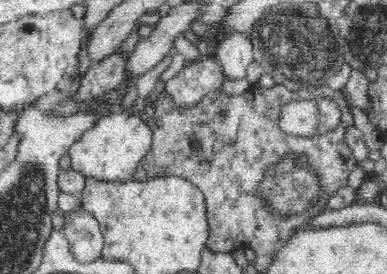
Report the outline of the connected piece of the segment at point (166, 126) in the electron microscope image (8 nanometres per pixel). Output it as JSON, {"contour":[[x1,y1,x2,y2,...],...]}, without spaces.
{"contour":[[276,83,271,85,271,87,261,87,252,86,249,90,245,92,238,93,236,91,226,91,224,87,219,90,211,90,207,92,197,103,190,105,180,105,171,97,171,94,163,90,161,95,153,95,154,105,155,105,155,115,152,121,150,121,150,126,152,127,153,145,149,150,149,153,143,159,143,167,146,170,148,177,158,178,163,175,175,175,182,177,183,179,189,180,191,183,195,184,205,196,205,201,207,202,207,217,209,219,209,239,207,241,206,248,211,252,231,252,237,250,245,250,247,248,247,243,253,247,259,247,259,241,269,241,273,237,279,239,279,250,281,250,286,242,303,227,303,223,315,215,319,211,326,210,325,201,331,193,335,193,336,189,347,186,347,177,351,173,352,169,356,163,356,157,354,156,353,150,347,146,345,142,345,127,352,123,352,115,350,113,350,108,347,104,347,99,340,90,331,91,331,95,327,97,329,100,334,100,339,108,339,123,323,133,315,133,315,135,289,135,281,131,278,126,278,121,280,118,280,113,284,108,284,105,289,105,291,102,296,102,301,99,302,92,297,89,293,90,292,87,287,85]]}

